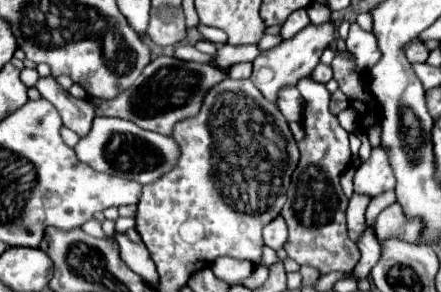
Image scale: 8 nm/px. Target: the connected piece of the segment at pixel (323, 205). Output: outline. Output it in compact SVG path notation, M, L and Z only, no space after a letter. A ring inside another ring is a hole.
M304 77L298 81L298 91L304 97L304 141L298 143L300 163L292 175L288 199L282 209L282 217L288 225L288 241L284 251L300 265L310 265L322 275L340 271L350 273L360 259L358 245L348 237L346 205L348 197L340 189L340 173L352 163L348 147L348 133L340 127L338 119L328 111L330 91L324 83Z

